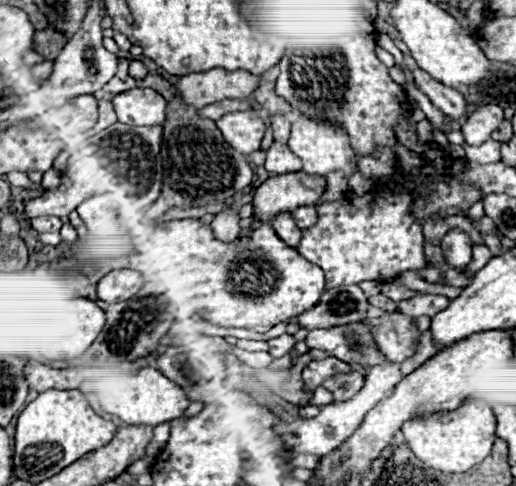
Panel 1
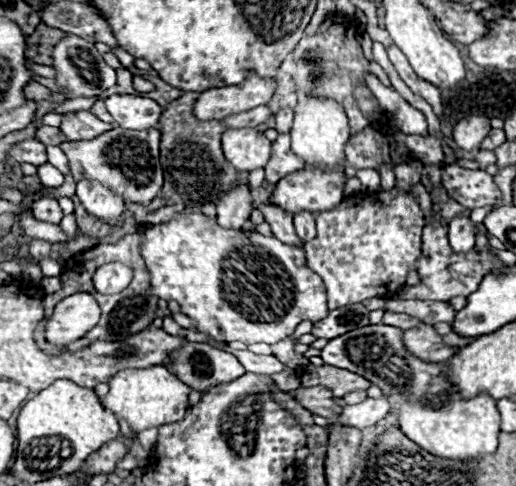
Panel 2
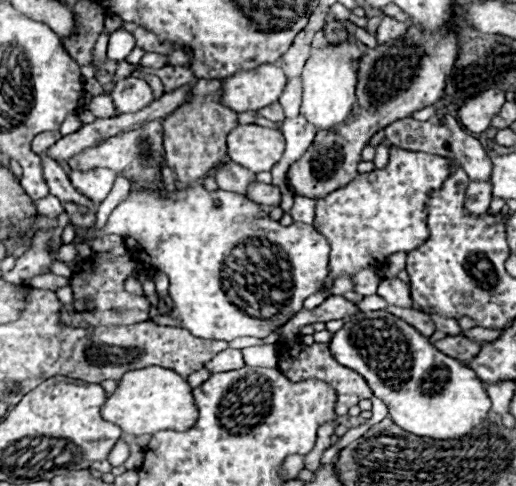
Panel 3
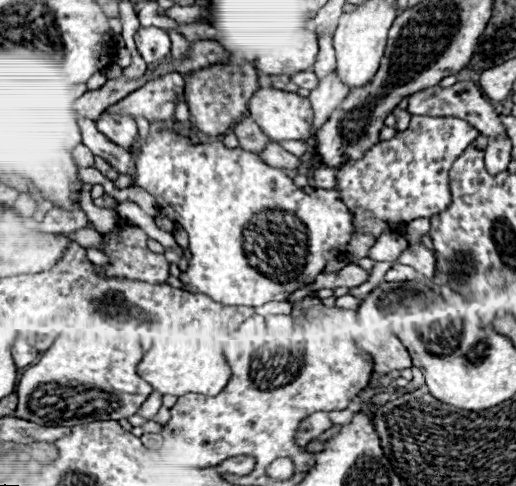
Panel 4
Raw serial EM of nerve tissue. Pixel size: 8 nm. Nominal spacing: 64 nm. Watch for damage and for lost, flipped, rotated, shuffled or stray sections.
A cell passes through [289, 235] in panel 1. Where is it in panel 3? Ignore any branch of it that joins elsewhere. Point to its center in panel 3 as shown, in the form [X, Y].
[264, 195]

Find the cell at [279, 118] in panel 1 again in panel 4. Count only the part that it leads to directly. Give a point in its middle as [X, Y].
[327, 59]

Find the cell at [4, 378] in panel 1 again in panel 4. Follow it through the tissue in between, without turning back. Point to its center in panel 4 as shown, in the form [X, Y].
[25, 356]

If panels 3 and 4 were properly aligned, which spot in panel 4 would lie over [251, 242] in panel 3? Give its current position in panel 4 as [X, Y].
[271, 209]

